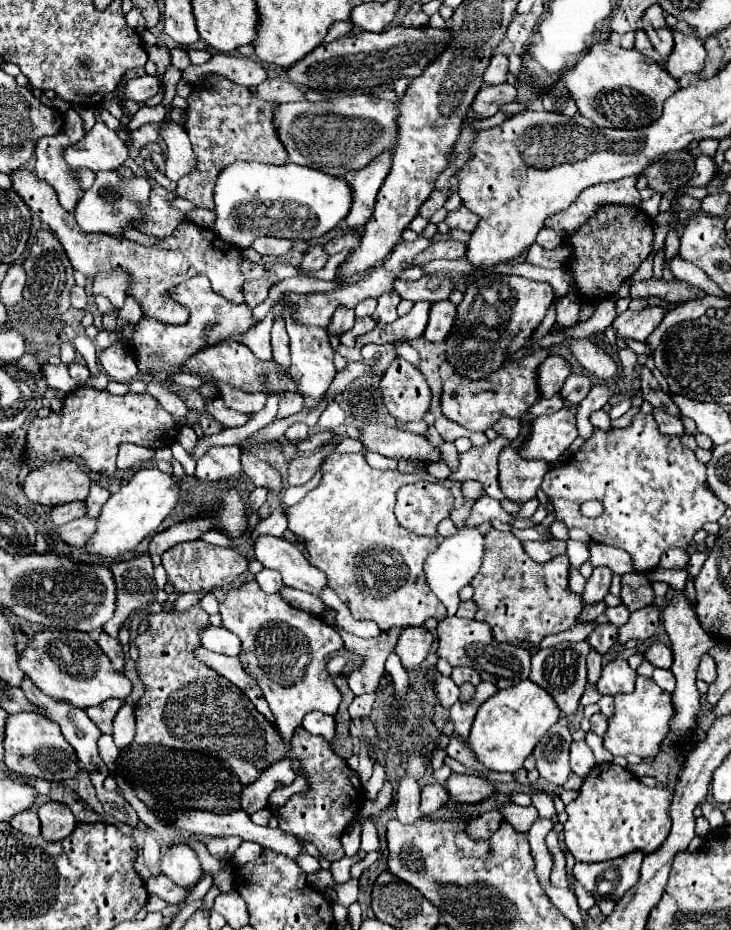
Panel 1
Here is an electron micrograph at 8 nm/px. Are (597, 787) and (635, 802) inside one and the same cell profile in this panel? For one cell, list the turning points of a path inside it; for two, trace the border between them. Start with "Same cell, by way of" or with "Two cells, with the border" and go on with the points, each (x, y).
Same cell, by way of (637, 798)

